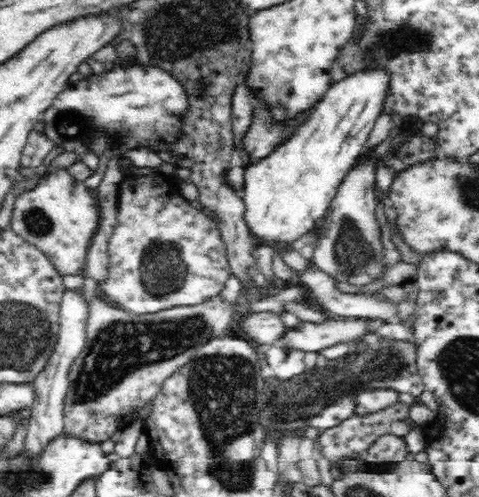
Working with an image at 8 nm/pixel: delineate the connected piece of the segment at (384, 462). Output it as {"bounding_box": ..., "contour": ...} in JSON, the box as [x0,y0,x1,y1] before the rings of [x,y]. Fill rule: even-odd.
{"bounding_box":[359,432,408,472],"contour":[[[391,432],[387,435],[378,437],[376,442],[360,455],[359,462],[362,462],[361,470],[363,472],[382,472],[394,463],[406,459],[408,449],[404,438],[393,435]]]}

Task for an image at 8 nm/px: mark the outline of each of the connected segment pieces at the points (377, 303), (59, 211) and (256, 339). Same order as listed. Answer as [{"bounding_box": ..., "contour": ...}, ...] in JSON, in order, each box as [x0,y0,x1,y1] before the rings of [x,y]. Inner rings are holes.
[{"bounding_box":[294,262,396,322],"contour":[[[310,262],[310,268],[294,272],[294,281],[300,286],[306,286],[316,302],[323,306],[324,311],[334,318],[381,318],[391,322],[396,320],[396,306],[390,301],[376,299],[372,295],[350,294],[341,292],[334,284],[334,279],[319,268],[315,262]]]},{"bounding_box":[9,169,100,276],"contour":[[[58,169],[57,171],[48,172],[43,179],[40,179],[40,181],[38,181],[34,188],[25,193],[20,194],[16,198],[9,228],[10,230],[14,231],[14,233],[18,234],[21,239],[24,239],[26,243],[34,245],[34,247],[38,248],[38,250],[42,252],[42,254],[46,255],[46,258],[48,258],[48,260],[50,260],[50,263],[54,265],[54,268],[58,271],[59,275],[86,276],[86,255],[88,253],[89,247],[93,242],[92,239],[98,230],[98,226],[100,226],[100,207],[98,207],[98,202],[96,202],[96,198],[94,198],[94,196],[92,195],[92,189],[87,188],[84,185],[84,181],[75,180],[72,175],[68,174],[68,171],[66,171],[66,169]]]},{"bounding_box":[241,312,288,345],"contour":[[[274,312],[250,313],[242,321],[241,330],[250,342],[258,343],[258,345],[280,343],[288,332],[281,314]]]}]

